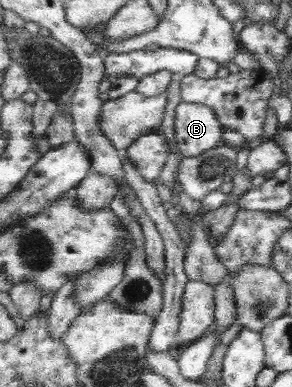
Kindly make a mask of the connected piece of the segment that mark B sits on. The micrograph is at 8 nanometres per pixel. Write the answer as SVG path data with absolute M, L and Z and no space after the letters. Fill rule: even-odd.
M181 101L175 111L175 140L179 152L183 157L197 157L208 149L213 149L223 143L223 131L228 129L219 121L217 114L209 106L201 103L186 103Z

